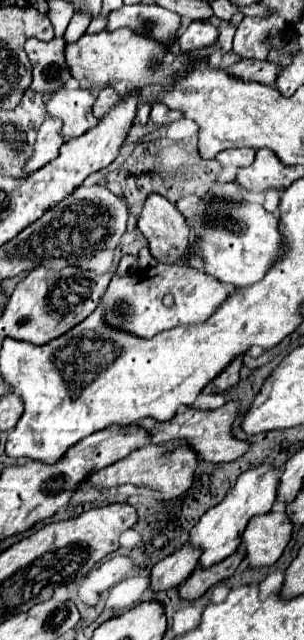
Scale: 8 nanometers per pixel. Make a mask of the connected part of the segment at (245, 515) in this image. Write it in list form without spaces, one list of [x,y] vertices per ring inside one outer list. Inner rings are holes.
[[[262,463],[258,467],[252,467],[238,477],[236,485],[226,493],[226,497],[222,499],[220,505],[208,509],[202,515],[202,519],[190,531],[190,545],[198,545],[204,551],[200,557],[200,567],[212,567],[212,565],[220,563],[222,559],[230,557],[238,549],[248,521],[254,515],[262,515],[272,509],[272,503],[274,503],[276,491],[278,491],[278,483],[280,483],[280,471],[274,465]]]

